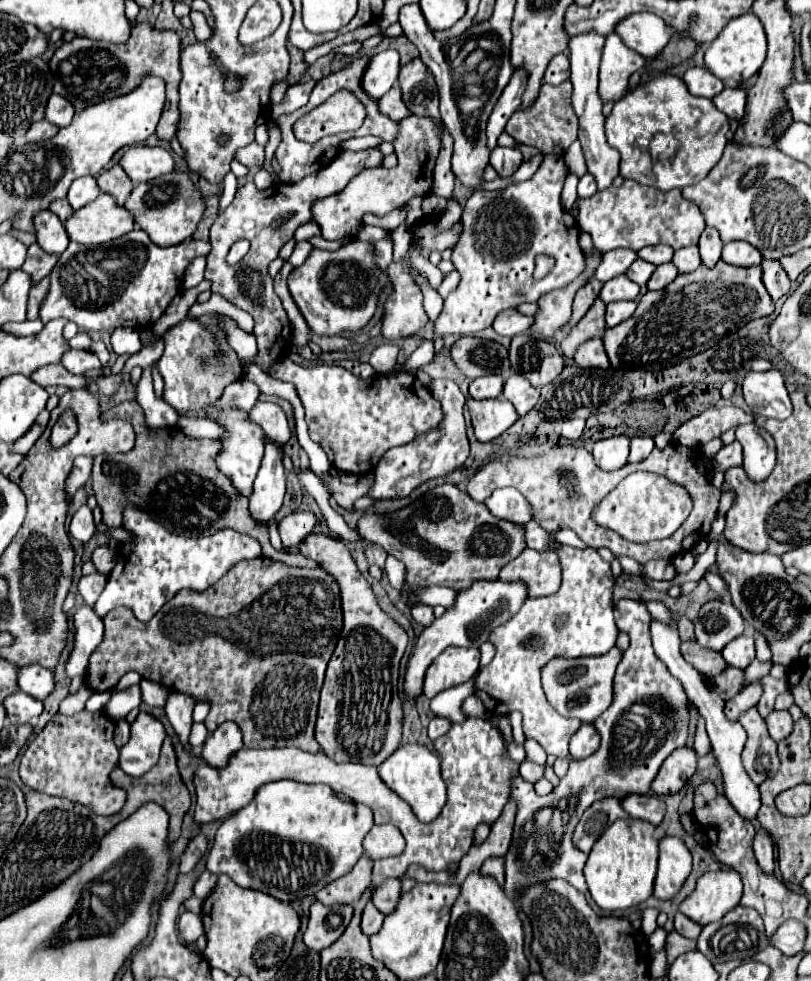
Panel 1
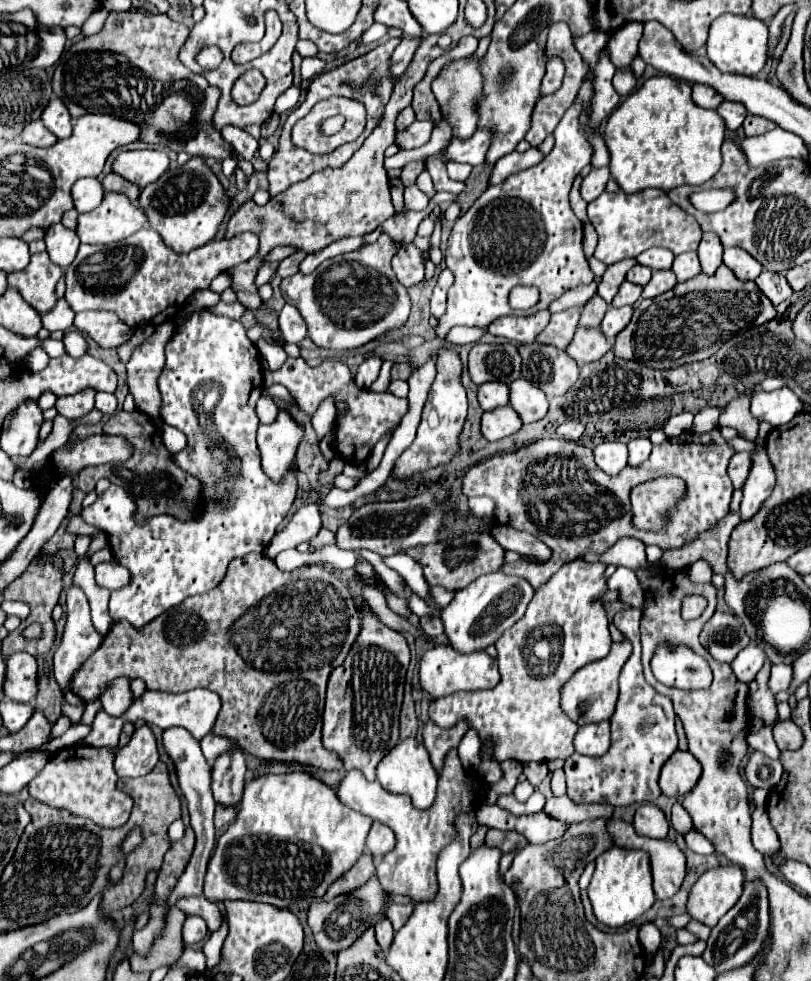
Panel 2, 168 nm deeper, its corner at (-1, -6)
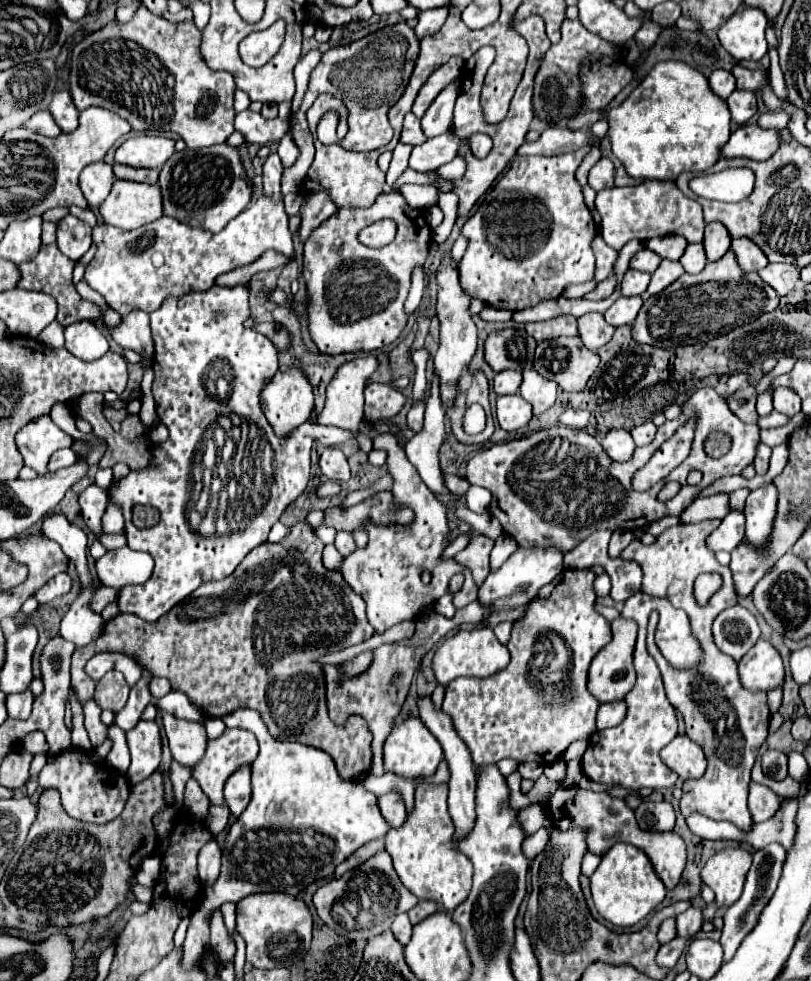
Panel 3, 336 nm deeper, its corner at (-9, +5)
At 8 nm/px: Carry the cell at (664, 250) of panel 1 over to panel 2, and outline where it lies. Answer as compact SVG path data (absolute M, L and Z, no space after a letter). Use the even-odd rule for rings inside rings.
M650 248L650 250L642 252L636 260L642 266L650 266L652 270L668 270L668 268L672 268L674 254L666 248Z

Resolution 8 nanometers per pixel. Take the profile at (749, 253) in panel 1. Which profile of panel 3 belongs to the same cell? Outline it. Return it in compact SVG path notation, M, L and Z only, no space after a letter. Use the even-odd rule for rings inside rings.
M738 237L738 239L732 239L732 251L736 253L736 259L740 263L740 267L750 273L750 271L760 271L762 267L768 265L768 259L766 255L762 253L762 249L746 239L746 237Z

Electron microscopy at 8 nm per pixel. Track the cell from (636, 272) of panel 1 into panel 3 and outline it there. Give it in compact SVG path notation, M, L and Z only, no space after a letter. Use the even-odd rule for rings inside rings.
M642 249L640 253L636 253L636 257L632 257L630 267L638 269L638 271L644 271L644 273L654 273L658 269L660 261L662 261L662 257L658 257L654 251Z

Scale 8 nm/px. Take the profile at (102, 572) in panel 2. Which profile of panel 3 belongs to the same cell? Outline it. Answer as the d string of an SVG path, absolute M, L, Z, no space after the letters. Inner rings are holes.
M122 547L116 551L106 551L96 561L96 575L102 585L112 589L122 589L126 585L146 583L154 569L154 561L148 553Z

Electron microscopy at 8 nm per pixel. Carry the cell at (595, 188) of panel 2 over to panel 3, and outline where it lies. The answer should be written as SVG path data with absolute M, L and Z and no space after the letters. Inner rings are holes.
M602 157L602 159L590 169L588 185L590 185L594 191L614 187L614 165L612 165L610 159Z

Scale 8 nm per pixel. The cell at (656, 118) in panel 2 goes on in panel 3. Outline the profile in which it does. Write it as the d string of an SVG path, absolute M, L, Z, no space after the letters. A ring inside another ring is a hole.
M660 61L624 103L608 113L608 137L614 155L624 163L630 177L674 181L684 171L702 173L718 163L722 145L730 137L730 111L726 101L712 93L708 79L698 69L682 61Z

